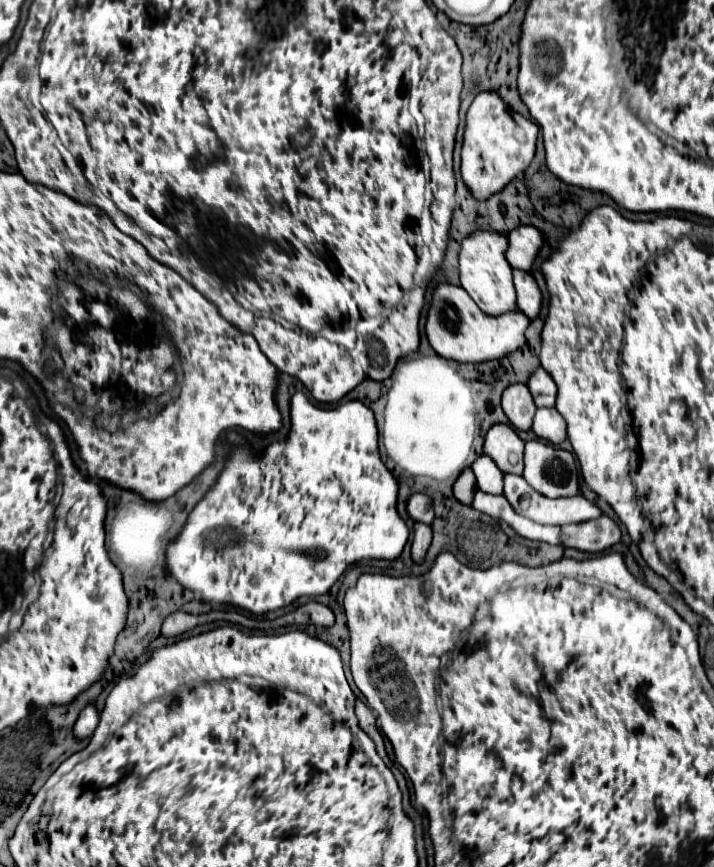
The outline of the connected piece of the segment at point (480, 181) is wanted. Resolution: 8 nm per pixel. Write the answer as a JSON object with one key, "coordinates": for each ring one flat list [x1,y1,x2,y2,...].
{"coordinates":[[495,90,479,92,467,110,467,126,461,150,461,176,467,188,477,198,489,198,499,192,507,182,523,174,533,156,539,136,539,126,525,116,509,110,505,100]]}

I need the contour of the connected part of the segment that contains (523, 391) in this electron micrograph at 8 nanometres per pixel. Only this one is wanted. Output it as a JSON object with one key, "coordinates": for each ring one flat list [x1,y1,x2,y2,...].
{"coordinates":[[513,384,503,392,501,398,503,410,511,422,511,426,519,430,531,430,537,406,531,398,531,392,525,384]]}

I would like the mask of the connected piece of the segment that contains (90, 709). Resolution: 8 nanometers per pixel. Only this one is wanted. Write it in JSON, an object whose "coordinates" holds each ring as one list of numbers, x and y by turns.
{"coordinates":[[87,704,87,706,83,708,83,712,79,714,75,726,73,726,73,736,75,736,77,740,89,738,89,736,93,734,93,730,97,728,97,724,99,724,99,714,97,714,97,710,95,710,93,704]]}

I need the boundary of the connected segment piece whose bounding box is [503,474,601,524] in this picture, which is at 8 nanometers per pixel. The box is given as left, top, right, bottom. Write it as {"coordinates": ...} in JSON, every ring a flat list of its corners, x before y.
{"coordinates":[[505,474,503,494,515,512,539,524,575,524,601,516,601,510,585,496,547,498,527,486,527,480,517,474]]}

